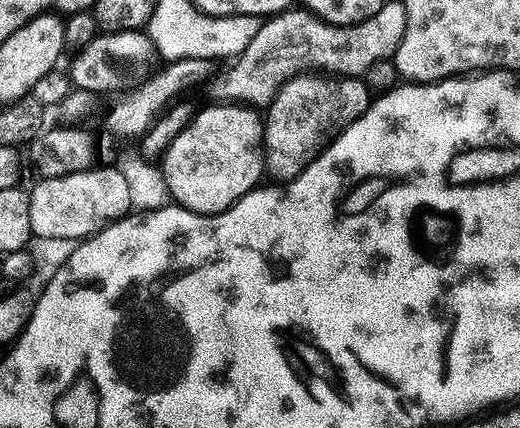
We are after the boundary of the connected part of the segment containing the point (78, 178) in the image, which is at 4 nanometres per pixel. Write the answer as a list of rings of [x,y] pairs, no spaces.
[[[95,165],[93,170],[59,178],[42,178],[29,191],[28,220],[33,237],[89,238],[111,222],[131,213],[127,181],[114,166]]]

